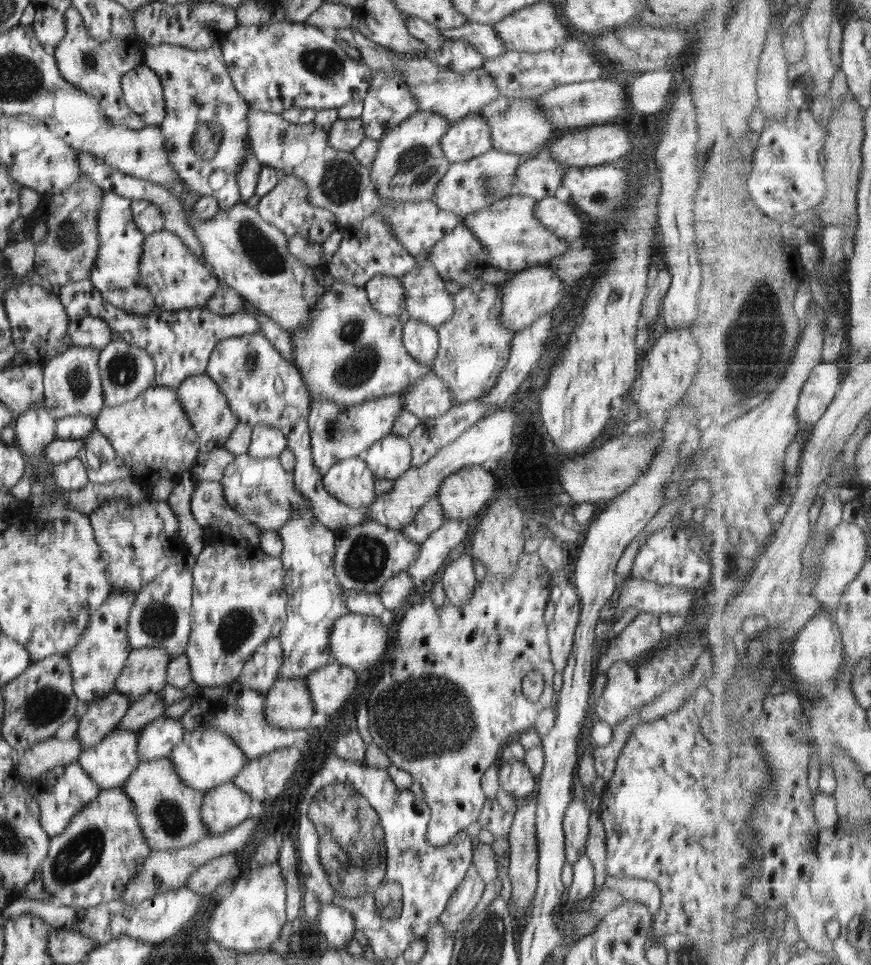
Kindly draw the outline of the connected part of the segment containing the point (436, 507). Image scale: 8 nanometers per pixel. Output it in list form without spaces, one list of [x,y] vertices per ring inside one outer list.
[[[437,497],[428,499],[428,502],[424,506],[421,506],[420,511],[416,513],[416,517],[414,517],[408,526],[405,526],[402,532],[410,540],[422,544],[446,521],[440,507],[441,504]]]

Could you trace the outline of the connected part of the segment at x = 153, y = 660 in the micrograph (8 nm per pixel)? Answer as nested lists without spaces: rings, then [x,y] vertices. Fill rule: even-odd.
[[[160,647],[132,649],[116,679],[115,690],[131,699],[146,693],[159,693],[167,684],[171,656]]]

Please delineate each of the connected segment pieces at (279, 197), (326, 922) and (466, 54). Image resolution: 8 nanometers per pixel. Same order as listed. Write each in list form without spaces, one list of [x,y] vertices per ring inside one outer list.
[[[281,174],[278,184],[261,197],[257,204],[260,216],[270,224],[276,226],[288,238],[301,235],[308,242],[321,245],[339,227],[337,217],[318,206],[314,206],[307,199],[307,183],[295,174]]]
[[[323,900],[318,902],[319,930],[327,938],[328,948],[346,949],[348,942],[354,937],[355,920],[352,913],[334,902],[323,902]]]
[[[456,40],[445,42],[432,61],[436,61],[441,67],[461,73],[482,67],[485,59],[476,47]]]

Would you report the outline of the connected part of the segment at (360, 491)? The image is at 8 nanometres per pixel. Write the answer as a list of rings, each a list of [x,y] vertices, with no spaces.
[[[352,457],[331,466],[323,475],[323,485],[346,506],[368,508],[378,495],[375,492],[375,479],[364,457]]]

